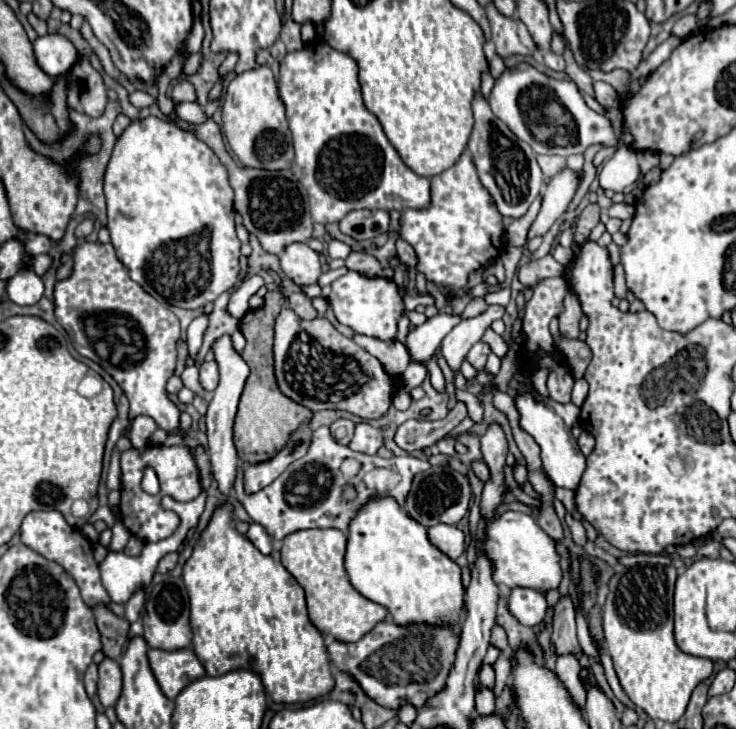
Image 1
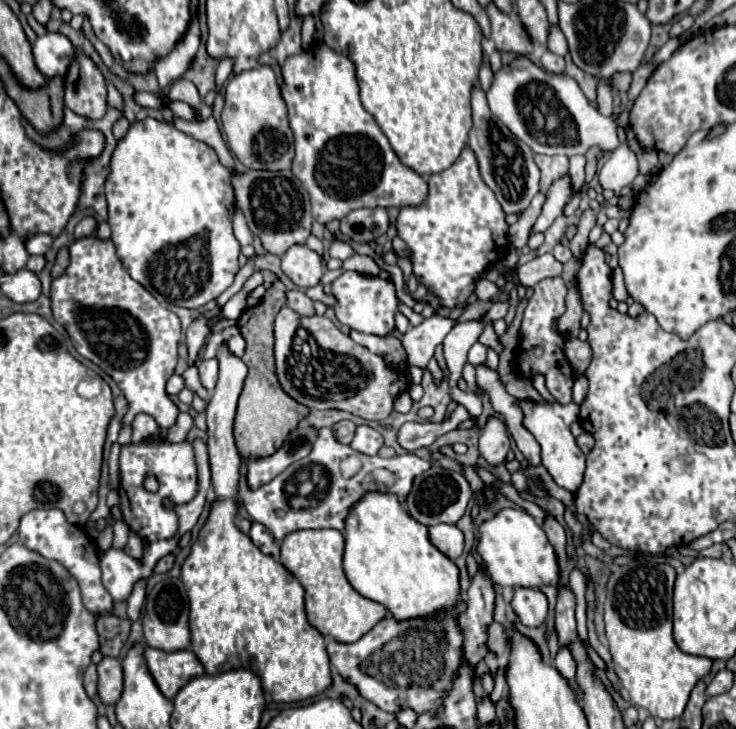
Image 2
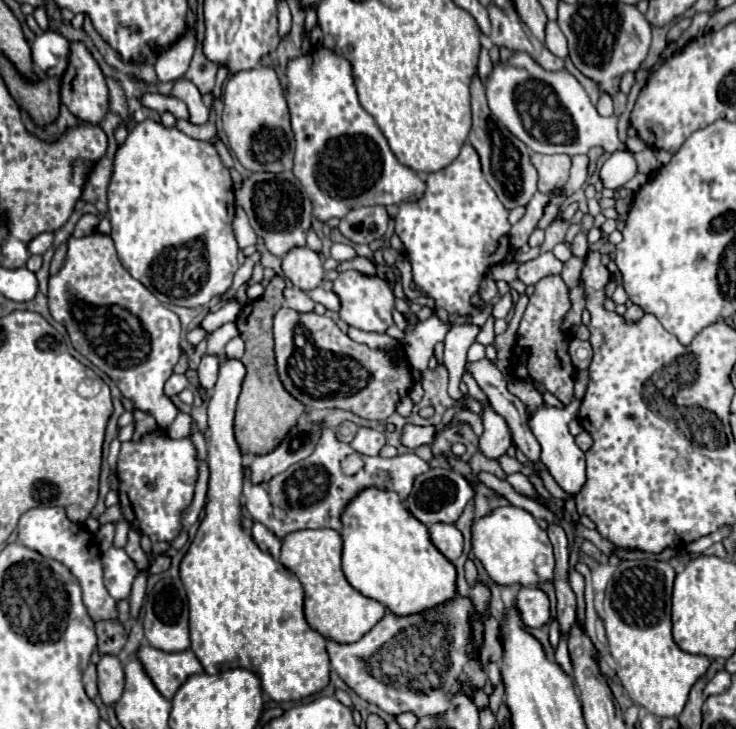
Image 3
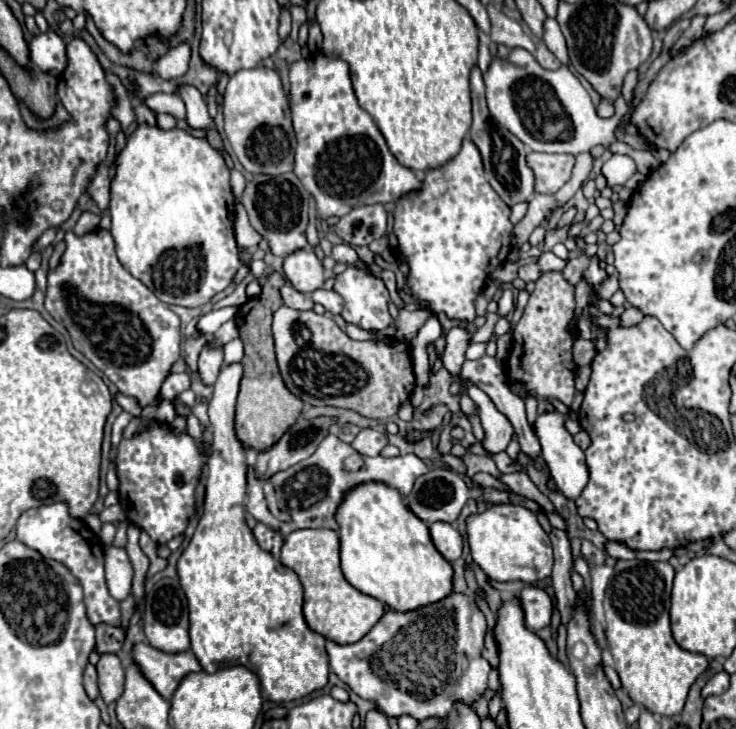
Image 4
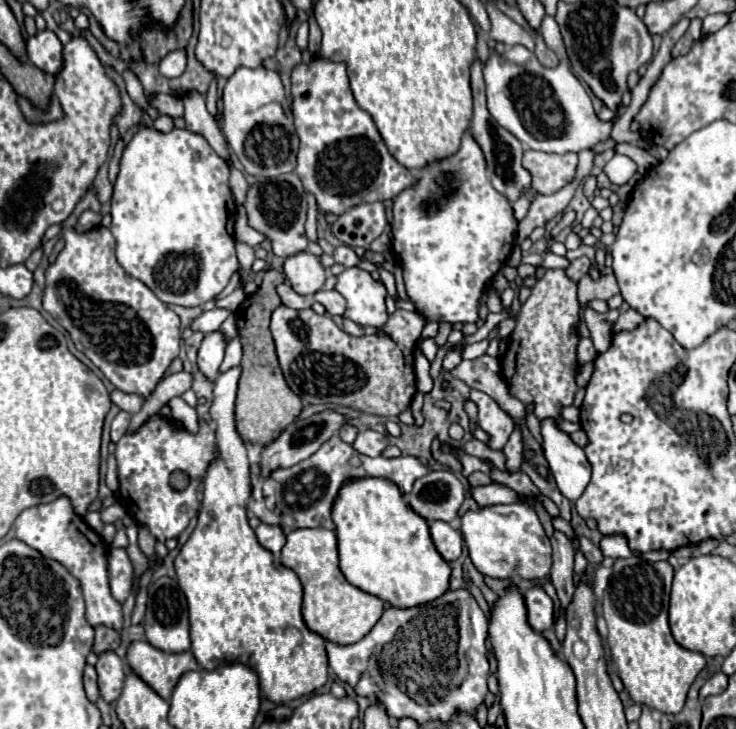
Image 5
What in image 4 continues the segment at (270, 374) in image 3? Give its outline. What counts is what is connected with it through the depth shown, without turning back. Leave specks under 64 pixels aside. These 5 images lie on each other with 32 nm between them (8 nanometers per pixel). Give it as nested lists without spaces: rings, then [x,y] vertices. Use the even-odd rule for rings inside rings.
[[[274,272],[262,286],[262,294],[242,304],[236,314],[240,340],[244,342],[244,378],[240,382],[240,394],[236,404],[236,436],[244,444],[244,448],[254,448],[258,452],[266,452],[268,448],[272,448],[272,444],[276,444],[280,436],[284,436],[284,432],[298,420],[302,412],[302,400],[292,396],[292,392],[288,392],[288,388],[284,386],[274,356],[272,314],[284,304],[280,296],[282,286],[284,276]]]

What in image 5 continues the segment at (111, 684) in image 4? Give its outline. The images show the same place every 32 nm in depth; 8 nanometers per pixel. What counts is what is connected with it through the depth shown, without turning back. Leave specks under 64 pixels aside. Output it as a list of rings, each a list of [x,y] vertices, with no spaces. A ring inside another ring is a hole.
[[[104,652],[104,654],[100,654],[100,658],[96,662],[96,672],[98,672],[100,696],[106,702],[118,700],[118,696],[122,694],[122,688],[124,688],[124,678],[126,678],[122,660],[114,652]]]

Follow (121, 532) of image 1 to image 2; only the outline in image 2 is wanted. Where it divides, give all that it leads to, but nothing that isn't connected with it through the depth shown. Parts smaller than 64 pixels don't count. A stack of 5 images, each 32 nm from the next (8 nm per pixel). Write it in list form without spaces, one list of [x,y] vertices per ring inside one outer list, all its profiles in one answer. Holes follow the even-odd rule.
[[[116,520],[114,522],[114,540],[112,540],[112,548],[124,548],[126,542],[128,542],[128,534],[130,534],[130,528],[122,522],[122,520]]]

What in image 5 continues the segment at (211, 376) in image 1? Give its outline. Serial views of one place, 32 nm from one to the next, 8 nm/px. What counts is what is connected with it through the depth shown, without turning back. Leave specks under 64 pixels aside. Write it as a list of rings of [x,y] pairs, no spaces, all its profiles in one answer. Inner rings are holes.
[[[212,332],[210,336],[204,338],[198,350],[198,368],[210,382],[214,382],[218,376],[220,364],[224,360],[224,348],[226,348],[226,340],[222,338],[222,334]]]

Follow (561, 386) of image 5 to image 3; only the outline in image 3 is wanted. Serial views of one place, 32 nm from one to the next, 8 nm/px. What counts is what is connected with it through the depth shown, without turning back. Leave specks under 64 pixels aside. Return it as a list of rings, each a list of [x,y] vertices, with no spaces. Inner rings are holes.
[[[546,276],[534,286],[534,294],[526,306],[524,318],[518,328],[518,342],[512,352],[512,374],[520,378],[520,360],[526,360],[528,380],[542,382],[542,390],[554,394],[560,402],[572,400],[572,386],[574,386],[574,366],[568,356],[568,342],[570,336],[560,330],[560,322],[570,308],[568,300],[568,286],[560,276]]]

